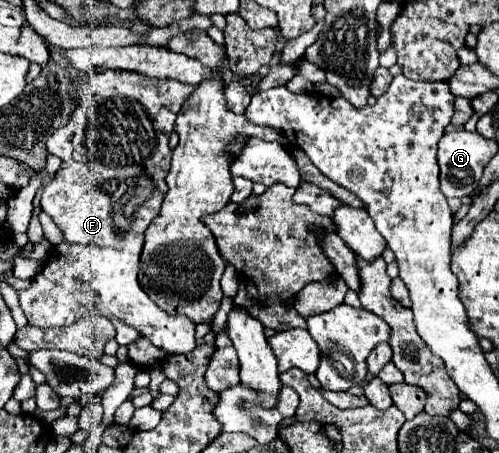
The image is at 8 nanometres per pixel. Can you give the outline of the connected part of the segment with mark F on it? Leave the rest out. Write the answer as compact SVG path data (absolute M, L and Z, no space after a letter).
M106 70L90 76L82 100L72 112L68 124L58 128L58 132L54 132L46 142L48 152L62 158L62 166L44 186L42 210L52 216L54 224L64 234L64 240L54 246L54 254L32 278L30 288L18 292L20 306L30 326L68 326L84 314L102 314L106 318L118 318L126 326L136 328L156 348L162 348L168 354L186 354L194 350L194 322L186 320L186 316L168 316L162 312L138 284L144 230L158 216L168 190L164 182L170 170L168 136L174 130L176 114L192 90L192 84L146 78L138 72L126 70Z

